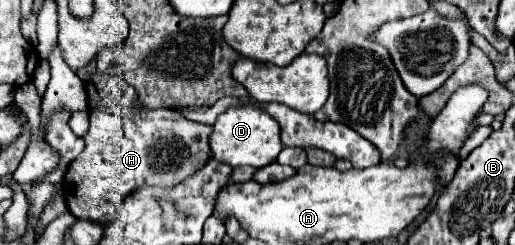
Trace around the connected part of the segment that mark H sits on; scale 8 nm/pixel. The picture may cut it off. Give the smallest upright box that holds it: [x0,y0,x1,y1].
[62,73,212,225]

